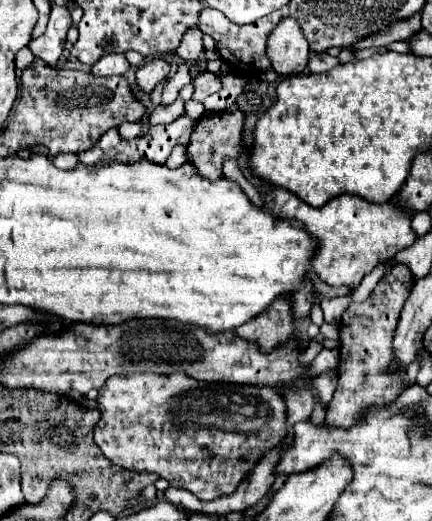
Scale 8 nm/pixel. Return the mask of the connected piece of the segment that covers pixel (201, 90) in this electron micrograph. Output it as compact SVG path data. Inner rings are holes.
M198 72L194 78L192 78L192 84L194 84L194 96L192 100L196 102L204 102L210 94L218 92L220 90L220 78L214 76L212 72Z

